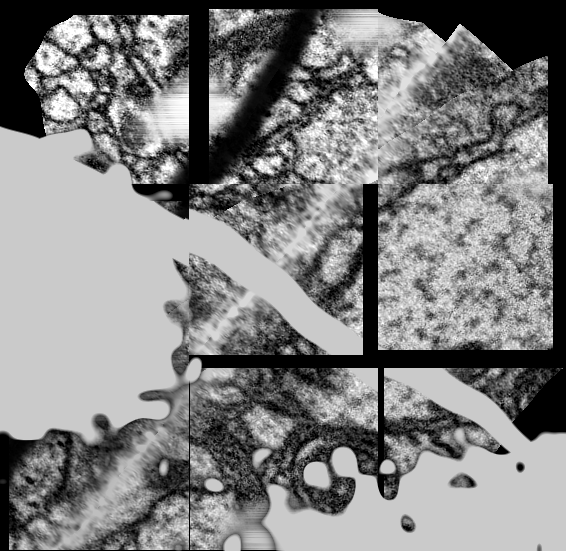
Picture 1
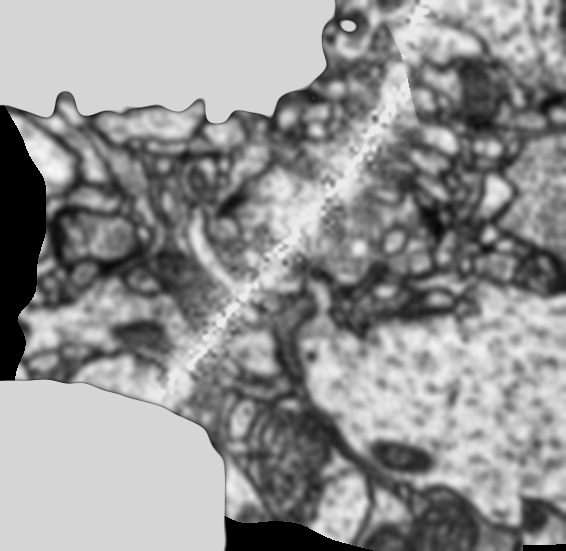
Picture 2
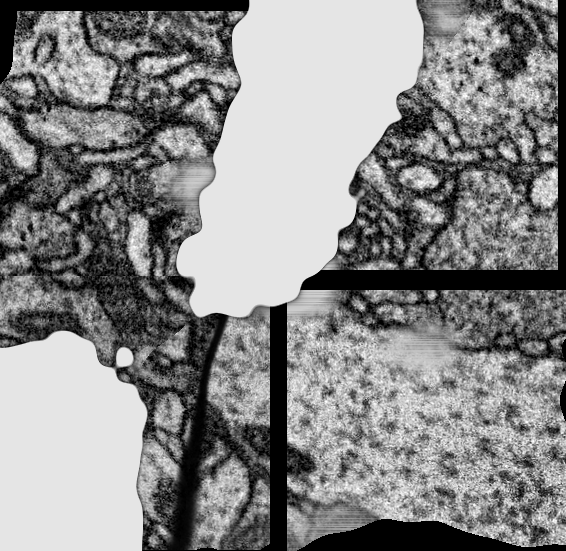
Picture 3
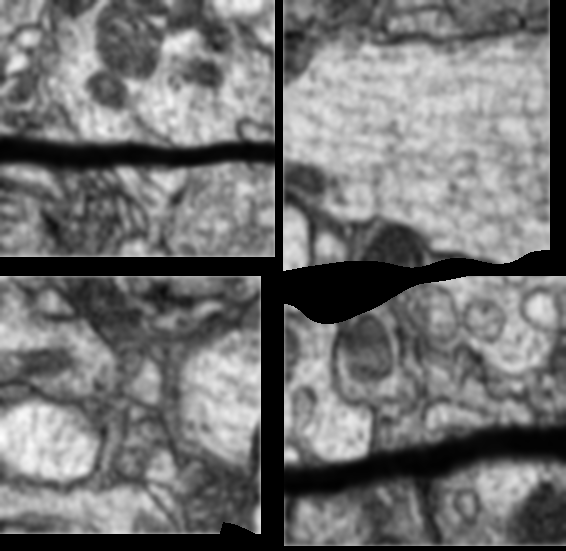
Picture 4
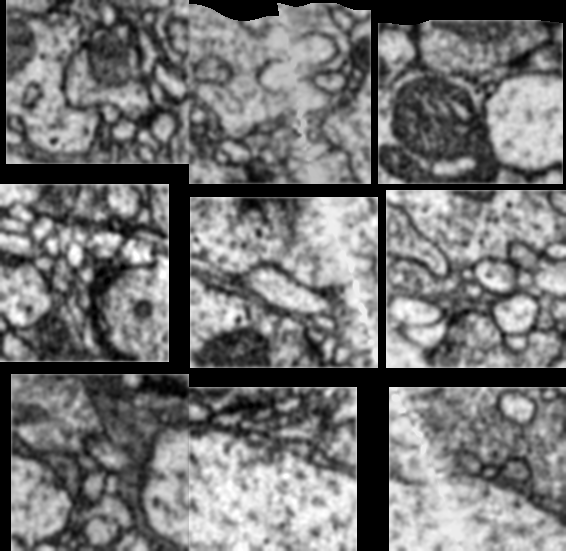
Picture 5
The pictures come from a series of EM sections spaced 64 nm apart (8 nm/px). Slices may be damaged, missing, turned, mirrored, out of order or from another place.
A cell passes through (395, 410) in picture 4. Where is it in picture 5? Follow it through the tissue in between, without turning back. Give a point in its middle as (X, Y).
(111, 115)

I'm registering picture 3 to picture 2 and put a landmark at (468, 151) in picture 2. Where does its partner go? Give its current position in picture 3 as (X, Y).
(392, 177)

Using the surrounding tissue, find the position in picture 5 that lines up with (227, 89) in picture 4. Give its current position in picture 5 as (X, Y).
(504, 209)

